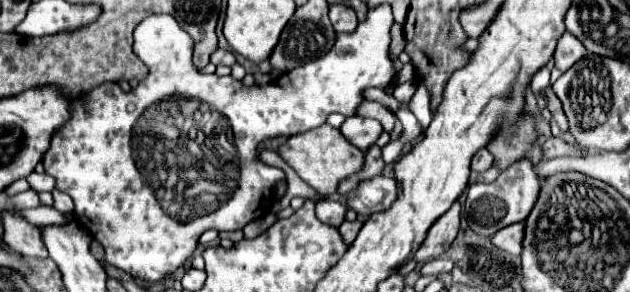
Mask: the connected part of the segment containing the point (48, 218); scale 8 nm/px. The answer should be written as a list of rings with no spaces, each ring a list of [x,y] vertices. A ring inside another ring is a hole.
[[[53,207],[22,209],[17,211],[17,213],[25,217],[27,221],[35,223],[35,225],[63,225],[63,223],[69,223],[71,221],[71,219],[67,219],[63,213],[59,213]]]

